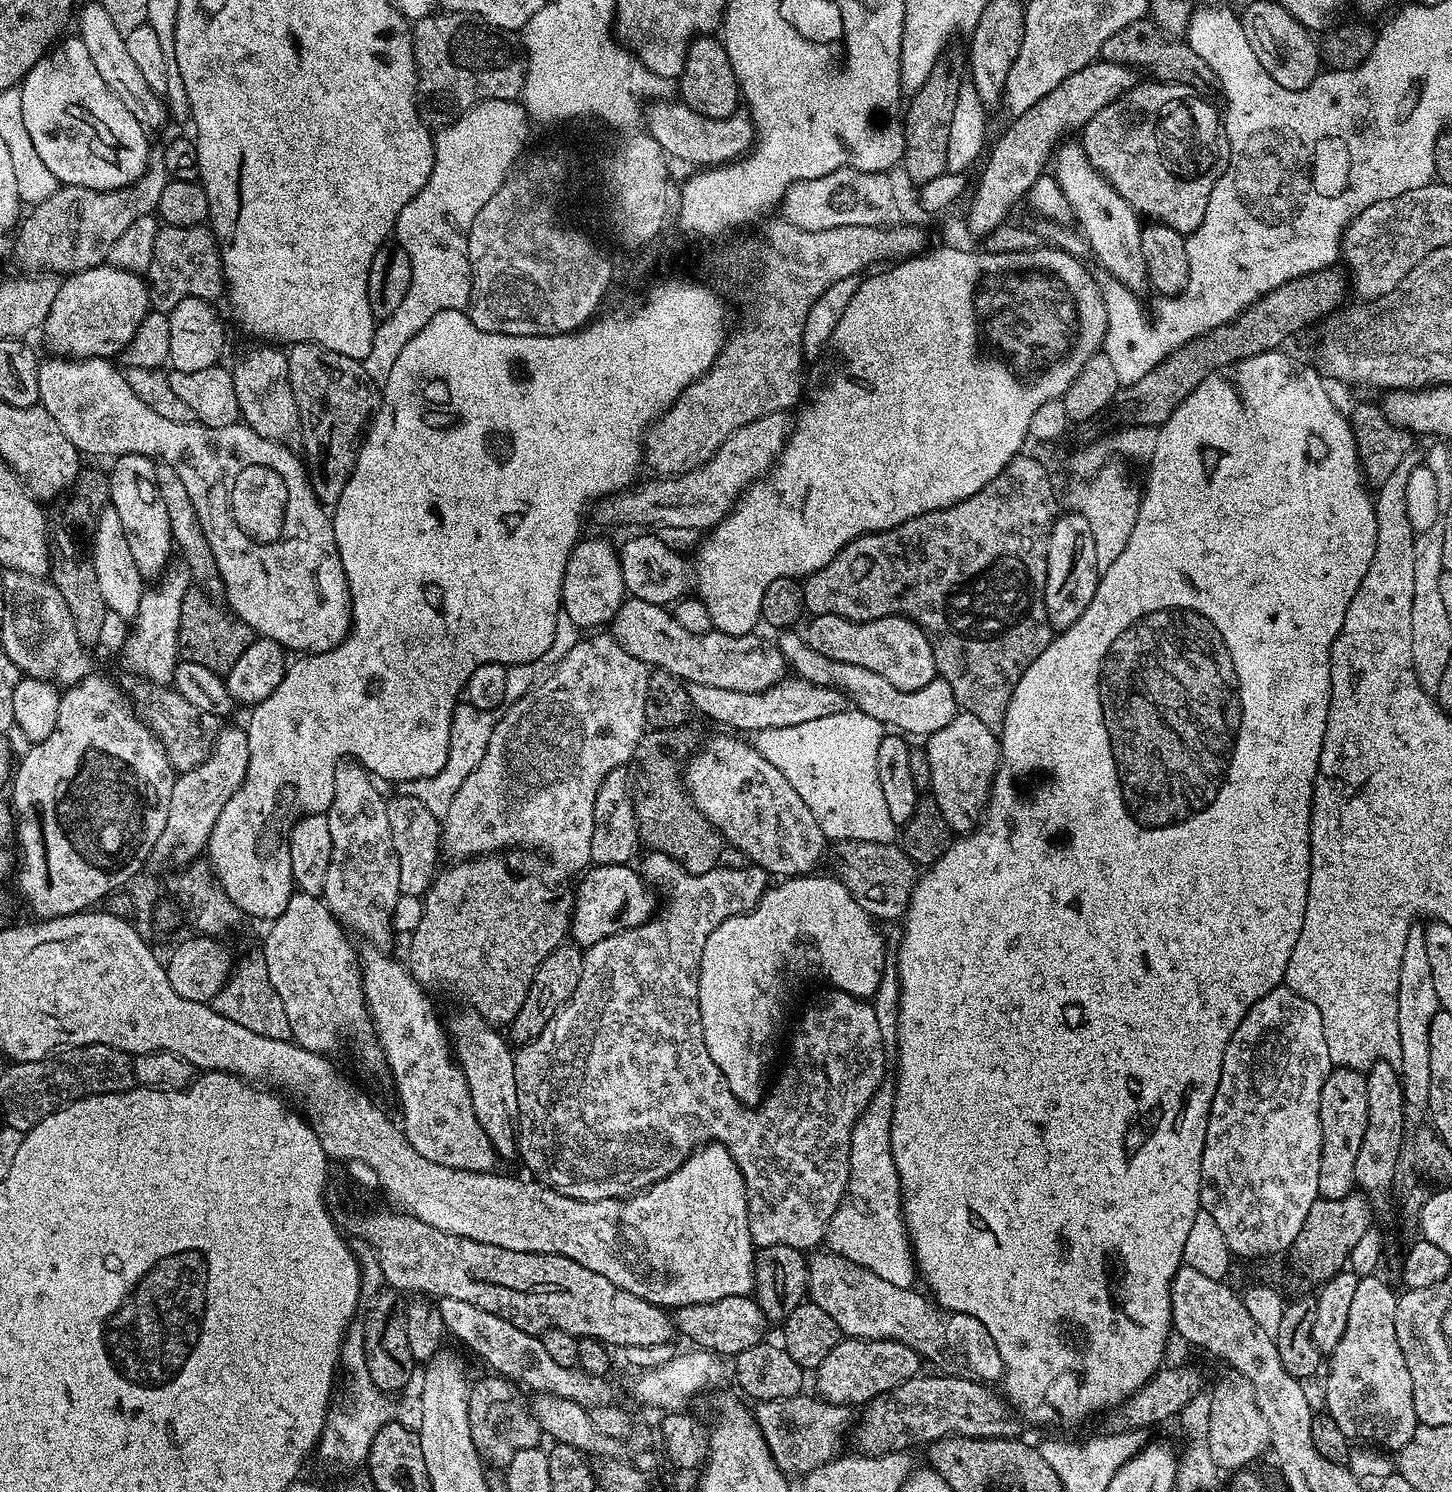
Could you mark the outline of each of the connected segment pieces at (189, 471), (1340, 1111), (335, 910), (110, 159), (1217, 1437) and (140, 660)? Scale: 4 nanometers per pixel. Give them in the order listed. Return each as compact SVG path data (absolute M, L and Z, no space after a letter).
M46 358L40 360L38 370L38 394L40 404L48 411L50 418L62 426L62 434L70 438L77 452L88 456L108 456L115 458L126 454L142 454L151 456L157 461L174 466L174 471L182 477L182 483L186 491L190 493L190 502L194 502L194 510L198 514L198 522L206 534L206 542L210 542L210 550L214 554L216 563L216 575L220 578L223 599L227 607L236 617L251 626L257 637L267 638L278 642L285 650L292 654L315 654L317 652L329 652L334 650L348 636L348 629L353 622L352 595L348 589L348 579L342 570L342 558L338 558L338 546L334 542L334 530L332 529L331 515L326 511L325 505L314 494L310 473L305 461L299 455L292 453L293 449L286 444L279 444L270 438L262 438L254 434L247 424L237 422L230 426L206 426L202 423L183 424L182 422L170 422L170 418L162 418L142 398L130 390L130 382L123 371L115 368L113 361L108 358L90 358L89 360L73 360L71 358Z
M1333 1067L1326 1078L1326 1086L1322 1086L1320 1121L1322 1122L1322 1158L1318 1170L1318 1190L1323 1198L1342 1198L1346 1193L1353 1191L1356 1184L1354 1162L1358 1162L1358 1150L1362 1150L1362 1138L1366 1134L1368 1121L1366 1075L1361 1069Z
M344 762L337 767L334 774L334 796L327 810L328 825L332 849L330 866L326 866L326 882L322 899L332 915L349 933L357 932L365 936L372 946L388 946L392 940L392 915L396 912L396 903L402 900L400 879L398 878L398 858L392 848L390 818L388 817L388 800L379 792L377 781L359 764Z
M78 38L68 39L61 39L24 75L19 85L22 94L22 122L30 134L30 142L34 142L34 150L38 150L38 158L46 162L46 166L61 185L77 184L79 188L93 188L103 192L111 188L125 188L127 184L136 183L146 171L146 129L112 93L110 86L102 82L93 60L90 59L90 53L86 50L86 42Z
M1229 1371L1228 1376L1218 1381L1216 1389L1211 1389L1210 1422L1207 1442L1210 1455L1220 1470L1247 1469L1262 1452L1269 1451L1272 1439L1270 1426L1266 1418L1262 1418L1262 1410L1258 1410L1258 1402L1254 1398L1254 1386L1250 1386L1250 1378L1240 1372Z
M176 558L165 568L163 576L151 586L145 587L142 602L138 604L138 614L131 621L130 631L122 649L125 666L130 671L137 672L137 677L161 686L172 684L172 675L181 659L178 622L182 618L182 598L186 598L193 584L191 568L183 559Z

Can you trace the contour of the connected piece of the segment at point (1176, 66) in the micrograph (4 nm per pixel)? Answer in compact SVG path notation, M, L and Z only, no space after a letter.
M1145 18L1134 22L1130 26L1118 30L1118 34L1106 38L1102 42L1102 50L1099 59L1109 60L1115 64L1124 64L1128 68L1149 72L1149 77L1160 82L1191 82L1198 86L1199 91L1204 94L1214 94L1220 92L1220 79L1210 66L1206 66L1206 58L1201 56L1195 47L1183 44L1183 39L1169 36L1155 20Z

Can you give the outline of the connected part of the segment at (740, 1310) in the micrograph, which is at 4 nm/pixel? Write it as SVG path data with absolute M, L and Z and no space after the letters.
M735 1295L716 1303L691 1304L675 1309L674 1326L677 1333L688 1338L691 1345L728 1358L765 1341L768 1321L752 1296Z

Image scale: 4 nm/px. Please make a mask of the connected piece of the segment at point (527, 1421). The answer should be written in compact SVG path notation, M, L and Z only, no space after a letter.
M488 1374L485 1380L471 1385L468 1393L468 1413L472 1437L480 1455L489 1465L506 1466L518 1450L530 1450L541 1443L542 1433L538 1422L532 1417L526 1400L516 1393L517 1387L502 1376Z

